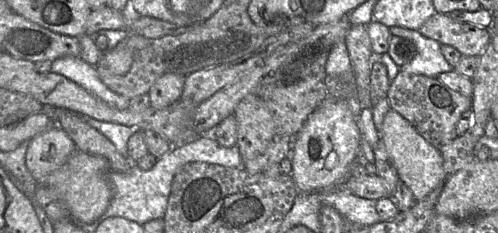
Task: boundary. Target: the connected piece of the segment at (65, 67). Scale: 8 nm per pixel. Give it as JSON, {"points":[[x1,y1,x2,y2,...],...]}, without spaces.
{"points":[[80,57,57,58,52,61,50,72,67,77,113,107,123,110,129,106,129,99,109,89,101,81,96,67]]}

